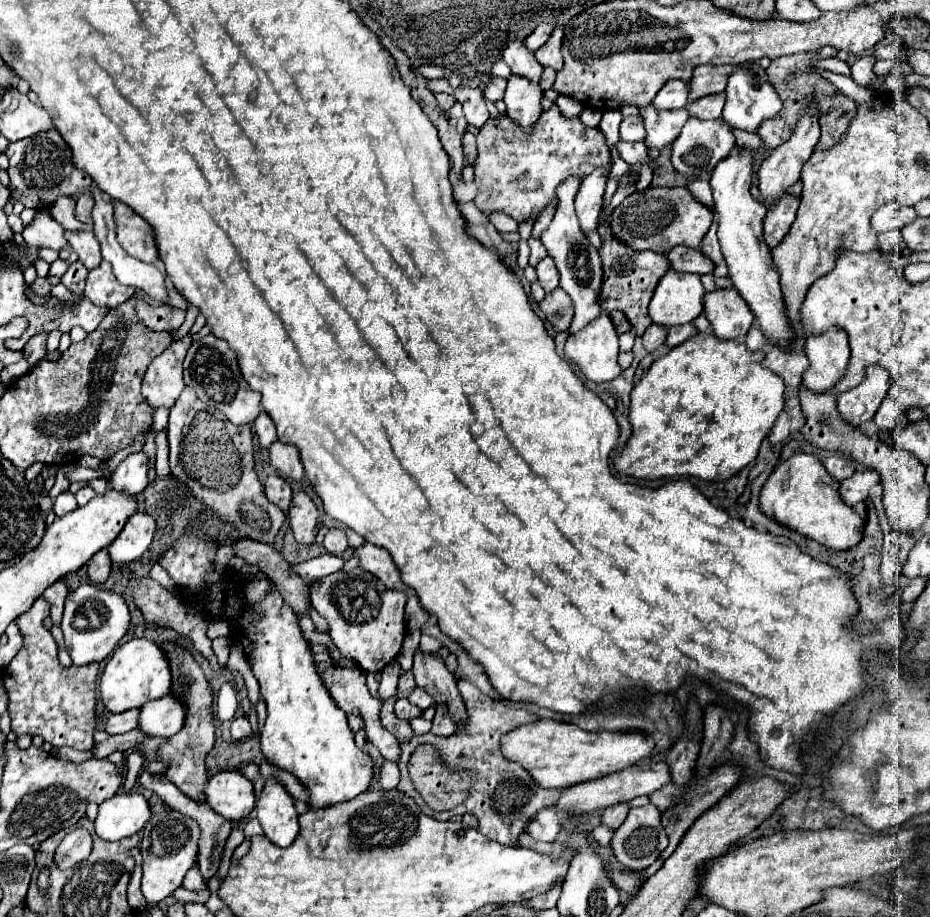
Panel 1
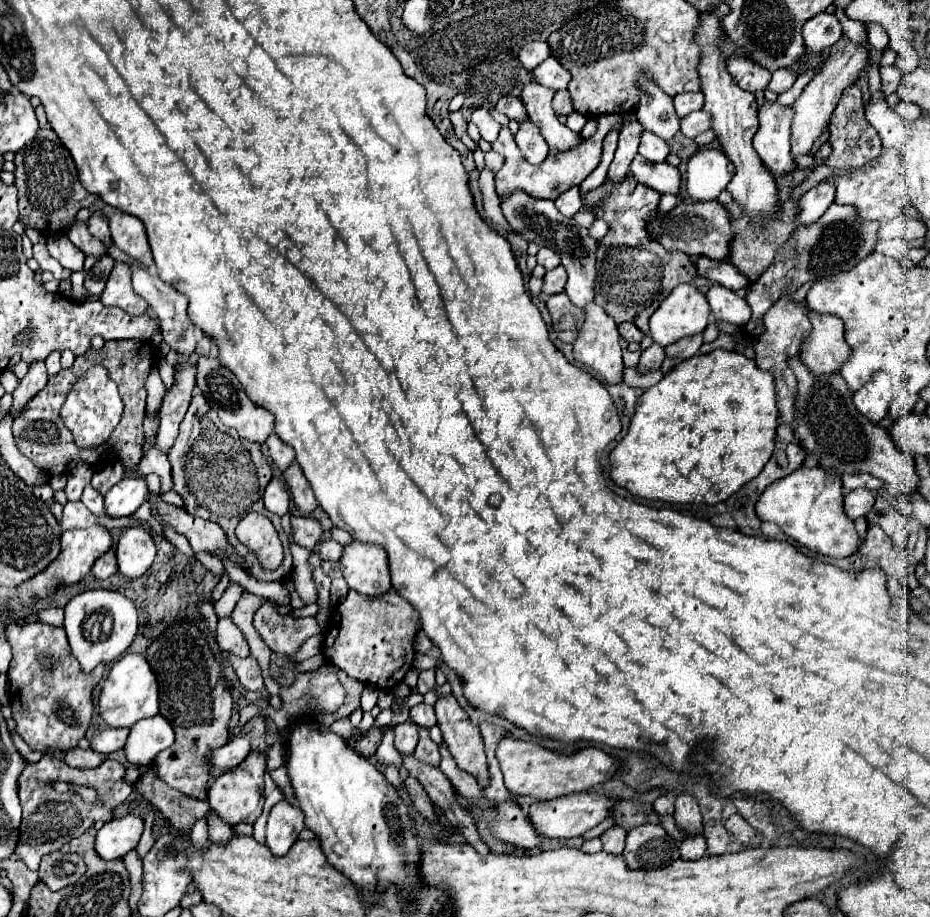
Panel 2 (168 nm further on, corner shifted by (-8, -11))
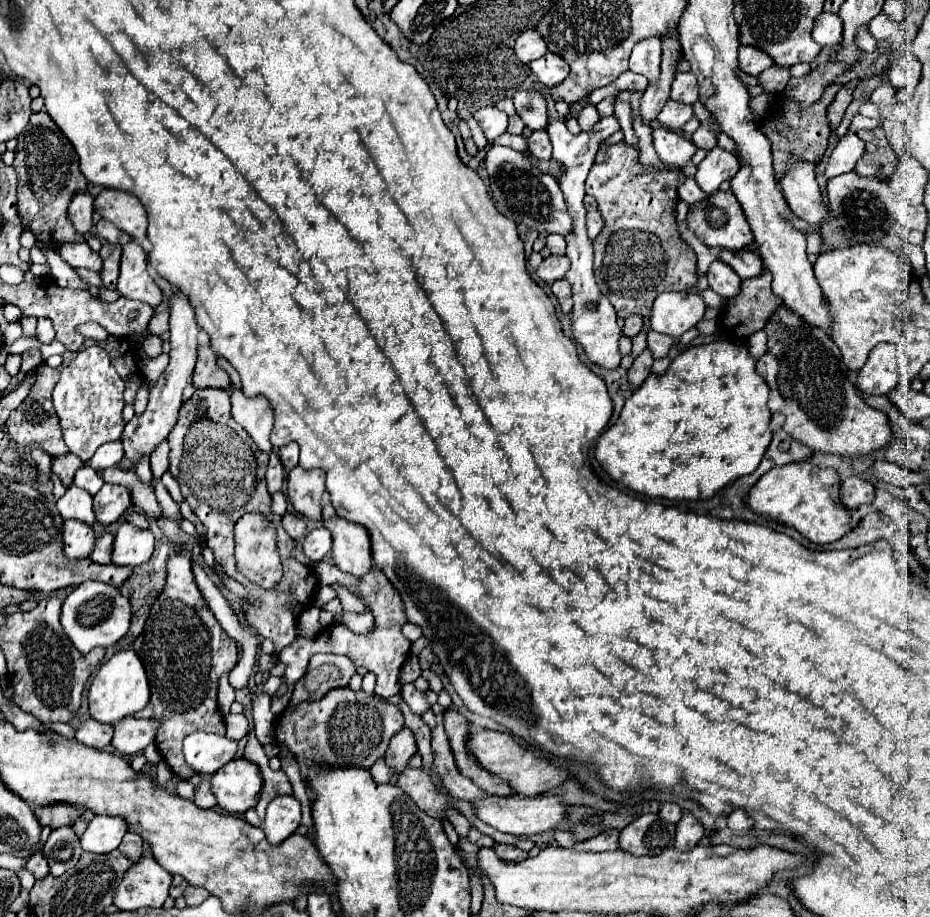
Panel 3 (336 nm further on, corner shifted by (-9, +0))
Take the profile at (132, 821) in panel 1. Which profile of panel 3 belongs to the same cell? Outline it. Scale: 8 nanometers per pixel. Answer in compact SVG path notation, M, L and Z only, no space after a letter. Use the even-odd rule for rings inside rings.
M98 815L90 821L88 829L84 831L80 843L84 851L90 853L110 853L118 849L122 837L128 833L128 823L124 817L112 815Z

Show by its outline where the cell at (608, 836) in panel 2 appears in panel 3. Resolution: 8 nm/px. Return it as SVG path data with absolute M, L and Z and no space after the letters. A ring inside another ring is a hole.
M608 829L592 839L586 839L586 841L580 841L574 845L574 849L578 851L608 851L608 849L618 849L618 839L620 839L620 831L616 829Z

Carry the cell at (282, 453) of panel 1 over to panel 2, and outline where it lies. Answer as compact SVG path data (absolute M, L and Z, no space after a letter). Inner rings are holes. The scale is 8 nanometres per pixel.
M293 462L293 466L283 474L285 482L289 486L291 492L291 500L295 504L295 508L303 514L311 514L317 508L317 498L311 490L311 484L307 482L307 478L303 476L303 470L297 462Z

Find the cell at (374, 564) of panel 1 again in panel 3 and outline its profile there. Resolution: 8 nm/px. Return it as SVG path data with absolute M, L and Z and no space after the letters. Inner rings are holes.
M340 517L326 521L326 529L330 529L334 545L332 545L332 559L334 563L354 577L366 575L374 561L372 561L372 543L366 527L350 521L342 521Z

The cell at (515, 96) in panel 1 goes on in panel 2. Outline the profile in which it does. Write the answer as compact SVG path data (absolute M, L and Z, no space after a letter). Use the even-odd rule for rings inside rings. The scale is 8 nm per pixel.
M531 120L521 122L521 128L519 128L515 140L517 140L517 146L521 148L523 156L531 164L541 164L547 158L547 154L549 154L547 142L543 140L539 128Z

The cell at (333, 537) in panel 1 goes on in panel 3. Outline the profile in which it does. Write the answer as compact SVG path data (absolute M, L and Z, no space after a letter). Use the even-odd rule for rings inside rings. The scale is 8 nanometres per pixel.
M320 527L320 529L310 531L302 545L304 545L306 557L310 557L312 561L320 561L332 549L332 535L326 527Z

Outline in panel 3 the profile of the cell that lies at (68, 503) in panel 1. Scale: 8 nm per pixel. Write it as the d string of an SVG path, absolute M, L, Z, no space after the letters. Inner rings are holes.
M70 485L64 497L58 499L58 511L62 519L80 519L88 525L96 523L94 511L92 511L92 495L84 489L78 489L76 485Z

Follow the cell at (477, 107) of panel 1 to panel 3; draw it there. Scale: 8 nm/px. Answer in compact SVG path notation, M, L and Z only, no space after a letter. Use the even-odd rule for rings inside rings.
M486 105L474 113L474 119L480 123L480 127L486 133L486 139L492 143L498 135L502 135L508 127L506 113L498 111L494 105Z

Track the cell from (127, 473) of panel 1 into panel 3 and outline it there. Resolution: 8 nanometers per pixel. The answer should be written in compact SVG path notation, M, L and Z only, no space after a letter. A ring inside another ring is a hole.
M106 483L96 495L94 495L94 515L98 523L114 523L118 517L122 517L132 505L132 495L124 485L110 485Z

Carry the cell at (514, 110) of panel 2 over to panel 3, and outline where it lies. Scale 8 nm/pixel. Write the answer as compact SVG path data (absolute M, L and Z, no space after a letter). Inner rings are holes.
M518 91L514 95L514 107L530 129L546 127L546 101L538 91Z

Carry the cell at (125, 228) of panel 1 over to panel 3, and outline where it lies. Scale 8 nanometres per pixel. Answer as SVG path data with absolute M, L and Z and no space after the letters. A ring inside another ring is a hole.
M104 189L94 199L94 209L102 215L102 219L114 223L120 231L128 233L132 239L146 239L146 211L142 203L128 193L116 189Z

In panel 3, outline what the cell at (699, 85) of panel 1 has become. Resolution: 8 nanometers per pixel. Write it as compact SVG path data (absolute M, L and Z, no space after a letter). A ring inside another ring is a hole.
M740 45L740 69L746 73L746 75L760 75L764 69L768 69L772 65L770 57L766 53L762 53L760 49L756 47L750 47L750 45Z

